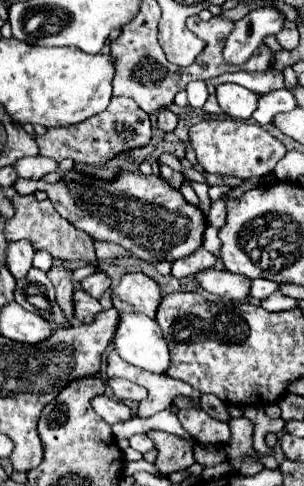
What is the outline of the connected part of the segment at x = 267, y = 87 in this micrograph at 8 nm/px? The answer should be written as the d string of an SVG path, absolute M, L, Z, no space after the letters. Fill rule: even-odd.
M275 68L267 70L267 72L237 72L237 74L225 74L225 76L218 76L204 81L206 85L213 85L215 87L224 83L235 83L257 92L257 94L267 94L271 90L283 88L283 74Z

